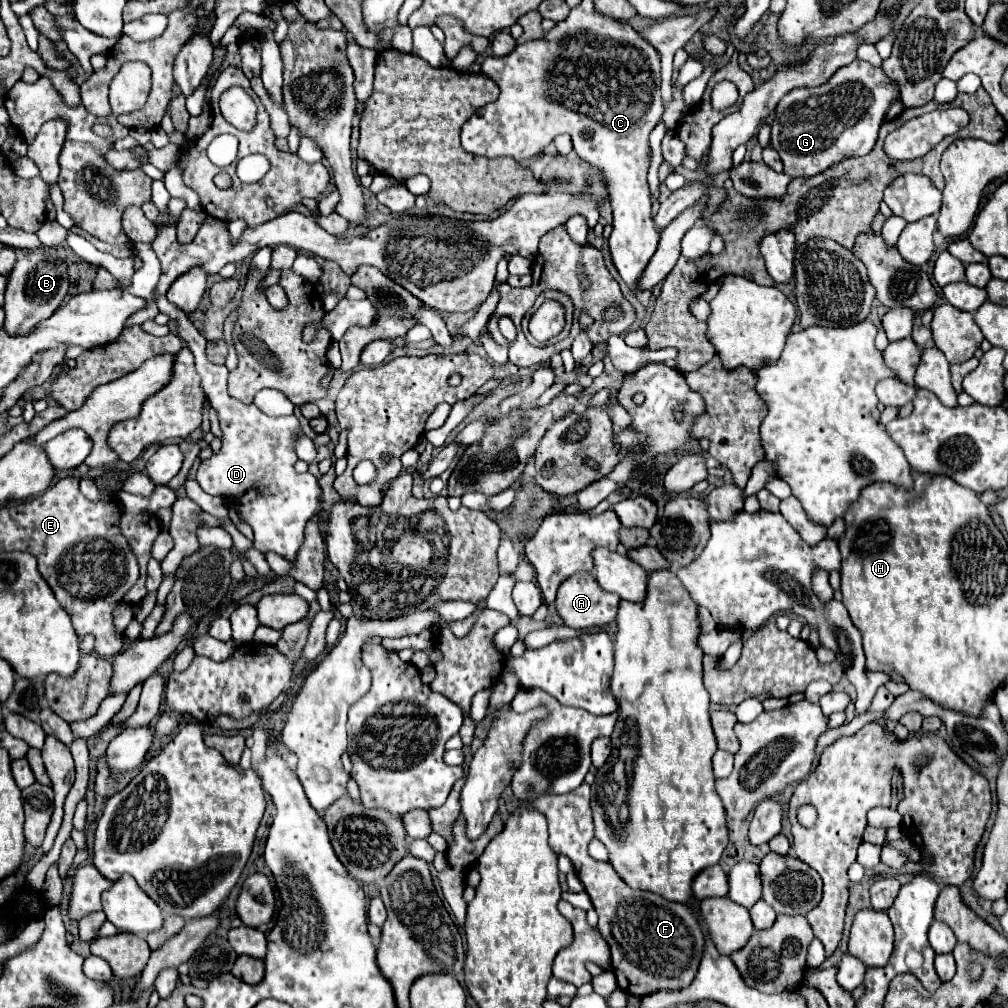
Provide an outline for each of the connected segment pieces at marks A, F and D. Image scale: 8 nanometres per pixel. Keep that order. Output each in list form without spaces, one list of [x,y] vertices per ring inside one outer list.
[[[576,572],[570,578],[560,584],[556,594],[556,610],[566,626],[570,628],[590,628],[590,626],[604,626],[612,624],[616,620],[620,596],[604,592],[600,584],[596,584],[596,578],[590,572]]]
[[[584,782],[576,790],[562,796],[534,796],[530,806],[546,816],[550,848],[570,858],[574,872],[592,898],[594,910],[600,916],[598,930],[608,942],[612,970],[618,986],[634,996],[646,996],[658,990],[688,988],[696,976],[704,952],[704,932],[700,932],[700,922],[688,904],[670,902],[652,892],[632,890],[608,862],[598,862],[588,856],[586,848],[594,838],[590,786]]]
[[[136,244],[136,256],[142,258],[144,266],[134,274],[132,286],[122,288],[130,294],[136,294],[144,300],[154,298],[158,302],[160,312],[168,314],[178,324],[178,334],[186,340],[188,348],[196,358],[196,370],[202,376],[202,388],[210,400],[210,406],[216,410],[220,428],[222,428],[222,450],[214,454],[210,460],[204,460],[196,472],[196,480],[200,488],[212,496],[224,496],[228,500],[236,500],[238,516],[250,524],[254,530],[254,548],[264,552],[276,552],[286,560],[294,560],[298,548],[304,542],[304,526],[314,516],[314,512],[322,506],[322,490],[318,480],[312,474],[298,474],[294,470],[294,462],[298,460],[294,452],[294,434],[300,430],[300,422],[296,416],[280,416],[272,418],[258,410],[254,404],[242,404],[228,396],[226,378],[228,368],[216,366],[206,360],[206,338],[194,328],[194,324],[184,316],[184,312],[176,310],[174,304],[166,300],[166,296],[154,296],[154,288],[160,278],[160,262],[152,252],[150,244]]]

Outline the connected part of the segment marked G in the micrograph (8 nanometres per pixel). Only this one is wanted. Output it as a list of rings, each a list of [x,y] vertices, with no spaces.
[[[854,60],[840,68],[826,84],[818,88],[796,88],[778,102],[770,146],[780,154],[784,172],[790,178],[816,176],[842,158],[868,154],[876,144],[880,124],[898,98],[898,84],[882,68]]]

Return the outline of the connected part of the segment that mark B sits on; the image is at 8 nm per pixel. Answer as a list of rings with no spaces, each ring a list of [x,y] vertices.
[[[42,248],[34,252],[26,252],[26,256],[20,256],[8,274],[8,288],[6,288],[6,322],[4,330],[10,336],[28,334],[38,322],[52,316],[58,306],[62,304],[64,296],[68,294],[70,278],[68,278],[68,266],[64,256],[60,256],[56,250]]]

